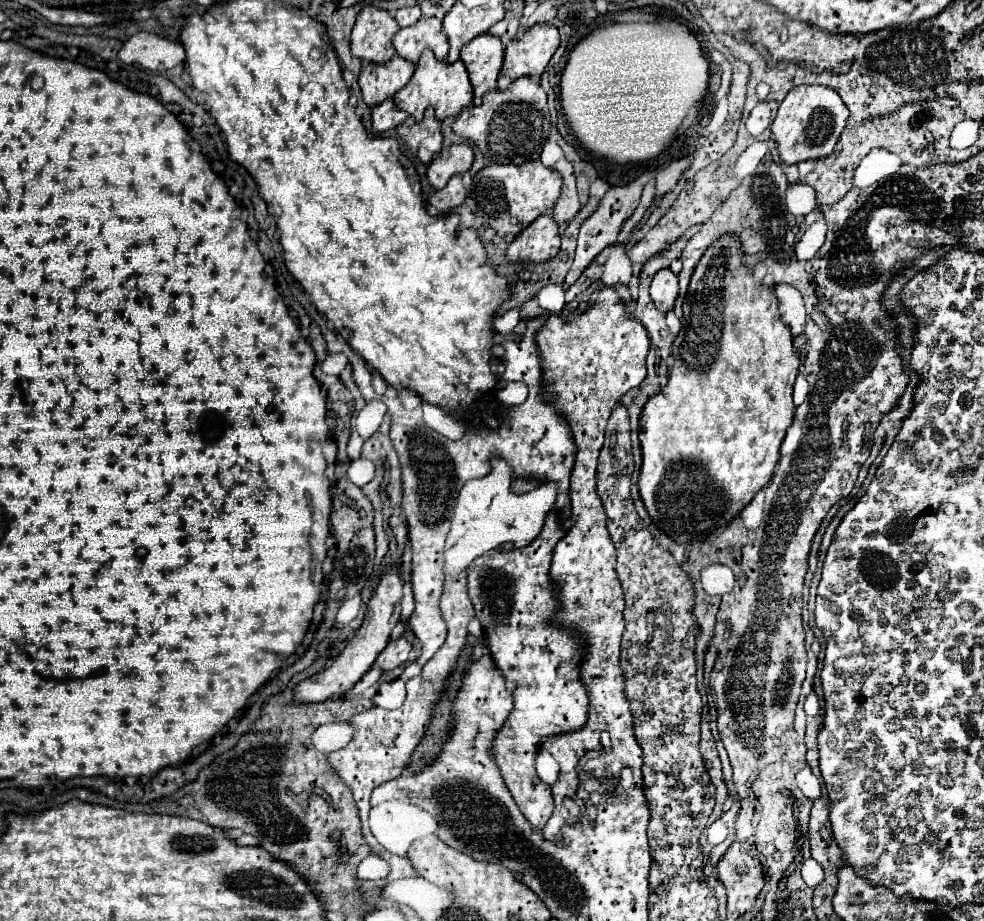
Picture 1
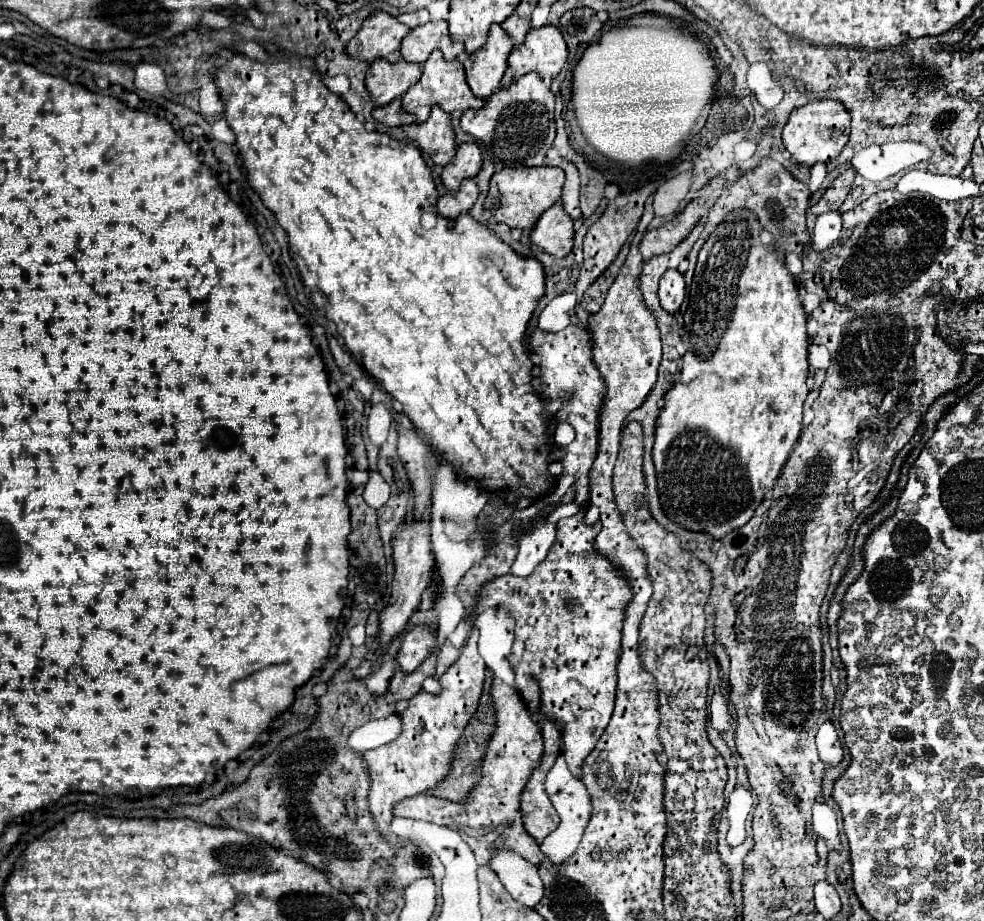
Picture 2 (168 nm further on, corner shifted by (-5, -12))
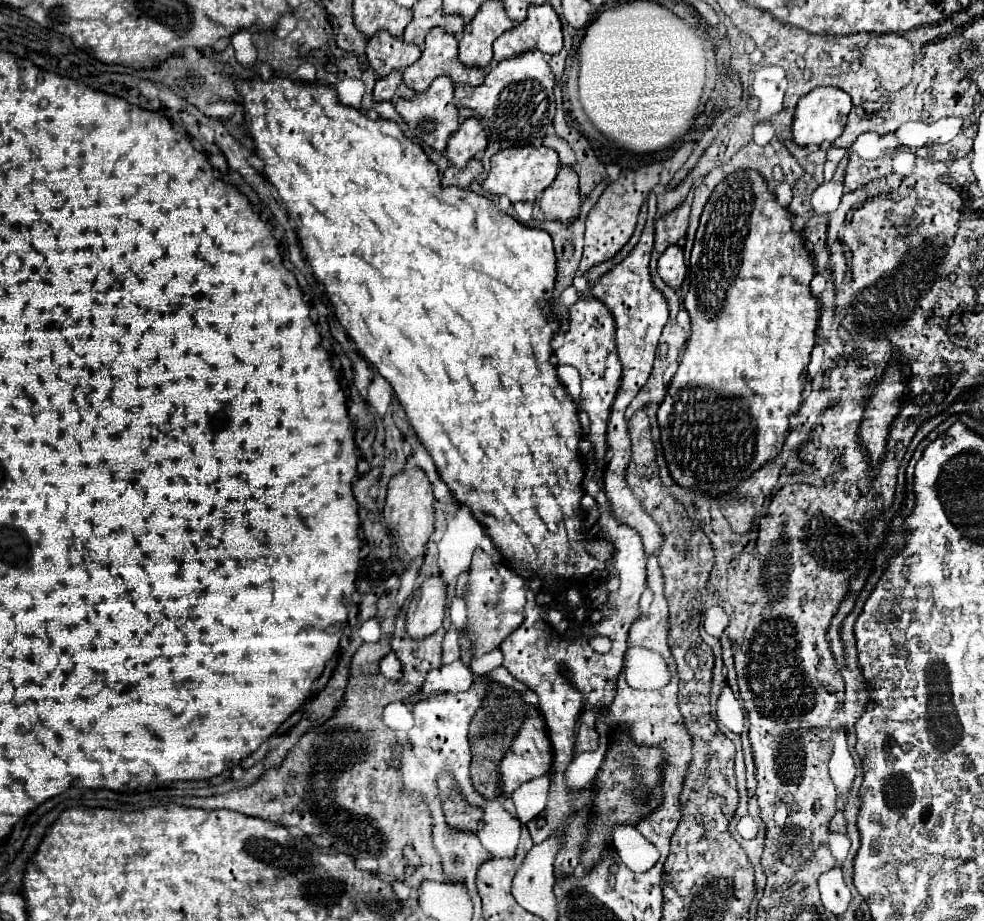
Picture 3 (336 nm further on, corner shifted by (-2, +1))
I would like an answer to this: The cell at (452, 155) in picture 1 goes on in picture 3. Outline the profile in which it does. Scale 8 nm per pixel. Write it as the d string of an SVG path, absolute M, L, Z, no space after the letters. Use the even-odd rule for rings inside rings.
M470 117L450 137L446 147L446 157L452 165L456 165L458 169L464 169L466 163L472 157L480 155L480 151L484 151L486 147L488 147L488 139L482 129L482 123L476 117Z

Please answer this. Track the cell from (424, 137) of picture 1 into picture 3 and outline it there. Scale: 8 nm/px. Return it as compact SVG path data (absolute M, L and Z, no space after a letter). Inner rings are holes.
M442 75L434 79L428 91L418 93L412 99L398 97L394 107L400 113L400 117L406 121L408 129L412 129L412 135L418 143L426 143L436 151L444 151L448 137L458 129L458 111L456 111L456 105L452 103L452 97L454 97L454 83L448 75Z

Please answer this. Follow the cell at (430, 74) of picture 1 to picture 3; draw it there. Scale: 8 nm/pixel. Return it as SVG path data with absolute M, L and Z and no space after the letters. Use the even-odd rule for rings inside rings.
M432 27L426 35L426 45L424 45L424 51L422 51L422 57L410 65L406 71L404 71L404 83L408 87L412 87L416 93L422 93L426 91L432 81L440 75L450 75L450 79L454 83L468 83L468 85L478 85L484 81L486 77L486 69L482 67L466 67L460 63L458 59L458 39L456 35L452 33L446 33L442 27Z

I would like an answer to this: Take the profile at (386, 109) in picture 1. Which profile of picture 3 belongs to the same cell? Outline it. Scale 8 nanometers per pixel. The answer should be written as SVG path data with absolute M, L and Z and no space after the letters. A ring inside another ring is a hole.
M392 71L390 75L378 79L374 85L374 101L392 101L400 83L402 83L400 71Z

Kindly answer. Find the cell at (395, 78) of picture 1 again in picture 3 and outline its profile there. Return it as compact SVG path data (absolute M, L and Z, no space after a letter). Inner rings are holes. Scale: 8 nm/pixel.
M378 31L368 39L366 57L370 67L378 77L386 77L390 71L404 71L422 55L418 45L404 43L398 37L392 37L388 31Z

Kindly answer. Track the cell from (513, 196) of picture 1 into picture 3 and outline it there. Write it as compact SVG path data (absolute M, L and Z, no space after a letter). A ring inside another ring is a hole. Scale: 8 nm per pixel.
M510 147L504 151L498 151L492 157L492 169L488 177L484 179L482 187L494 195L506 195L512 203L528 201L534 203L540 193L556 179L560 169L558 153L548 147Z

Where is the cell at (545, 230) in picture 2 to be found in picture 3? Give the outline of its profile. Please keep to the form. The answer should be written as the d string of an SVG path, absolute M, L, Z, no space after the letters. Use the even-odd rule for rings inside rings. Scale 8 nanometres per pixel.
M562 167L558 179L542 193L540 207L548 219L570 223L580 213L580 189L578 175L572 167Z

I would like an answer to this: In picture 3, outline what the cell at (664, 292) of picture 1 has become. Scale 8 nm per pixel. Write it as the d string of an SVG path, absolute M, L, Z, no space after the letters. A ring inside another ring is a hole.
M674 245L668 247L662 257L658 259L658 275L670 283L670 287L680 287L684 277L686 277L686 261L684 261L684 251L682 247Z

